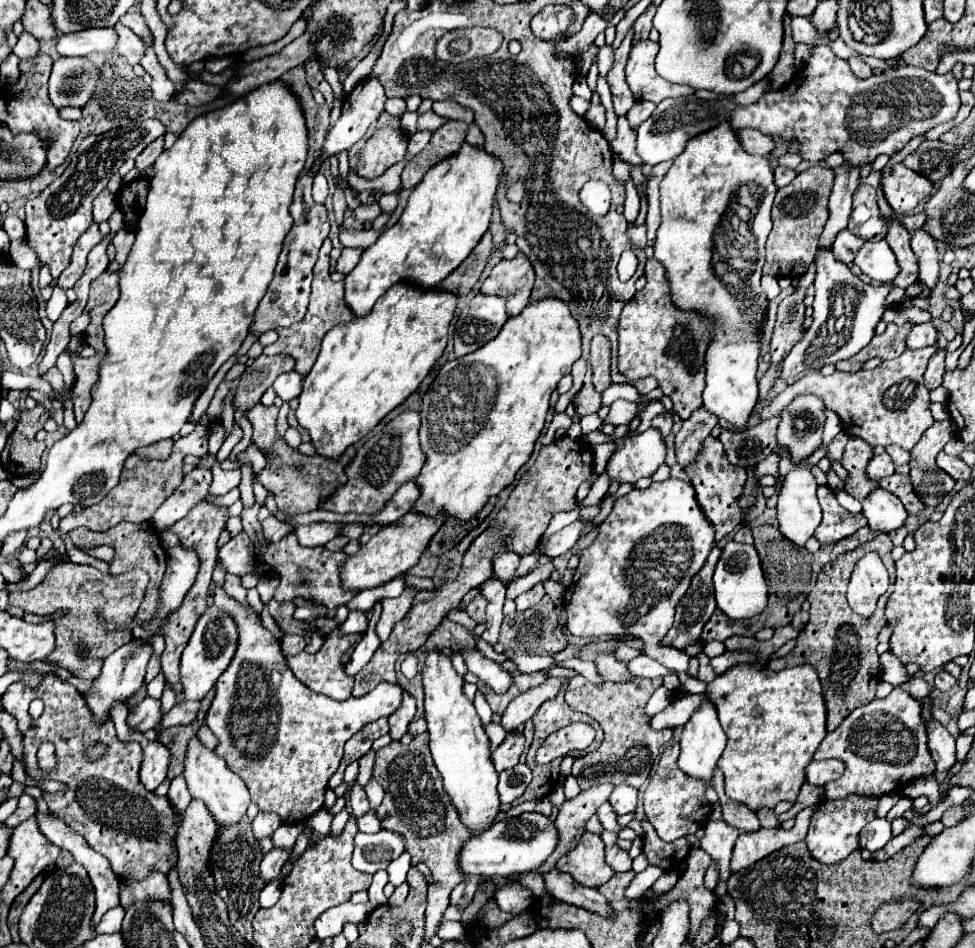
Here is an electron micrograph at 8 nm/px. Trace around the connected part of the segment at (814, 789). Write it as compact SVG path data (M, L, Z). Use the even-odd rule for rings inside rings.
M803 784L798 798L793 804L793 808L785 812L785 814L779 814L777 820L783 822L787 818L795 818L795 814L805 808L805 806L811 806L811 804L819 804L821 798L823 798L823 788L821 786L811 786L811 784ZM809 788L809 790L807 790Z

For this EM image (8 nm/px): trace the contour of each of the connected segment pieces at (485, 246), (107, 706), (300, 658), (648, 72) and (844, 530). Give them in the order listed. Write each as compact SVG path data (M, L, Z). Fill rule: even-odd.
M487 232L479 240L475 250L465 258L465 262L461 262L461 266L457 270L453 270L441 282L441 290L449 290L449 292L455 292L459 296L467 294L475 286L475 282L479 280L483 268L487 266L491 252L493 252L493 236L491 236L491 232Z
M133 640L127 642L125 646L121 646L119 650L115 650L103 664L103 670L101 670L101 676L95 680L95 686L85 692L85 698L89 702L89 708L93 710L95 718L101 720L105 716L109 716L111 712L111 704L113 702L125 702L127 698L135 696L139 686L143 684L143 678L145 678L145 668L147 668L147 662L151 660L153 656L153 646L137 646Z
M337 626L335 630L331 630L329 634L323 636L323 646L319 652L315 654L309 654L309 652L299 652L297 656L289 656L287 662L289 662L289 668L293 670L293 674L311 690L319 692L319 694L325 694L325 696L331 696L331 698L337 698L337 700L347 700L351 696L351 690L353 690L353 682L355 678L349 676L345 672L345 664L343 664L343 656L349 648L355 648L357 642L361 642L363 634L341 634L341 628Z
M639 40L633 44L629 60L627 60L627 84L637 100L649 100L659 104L665 98L689 96L695 90L691 86L671 84L669 80L661 78L655 70L655 56L659 44L651 40Z
M819 486L817 498L823 508L823 520L821 520L819 528L815 530L815 538L821 544L831 544L841 538L847 538L853 532L857 532L861 526L867 524L861 514L851 514L843 506L839 506L831 494L831 488Z

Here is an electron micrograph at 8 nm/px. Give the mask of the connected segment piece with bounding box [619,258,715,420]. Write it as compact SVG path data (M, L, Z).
M647 260L645 266L645 278L647 284L641 292L637 292L623 308L621 320L619 320L619 370L627 376L629 382L653 376L659 382L659 388L663 390L665 396L673 400L673 410L687 420L693 410L701 408L701 392L705 388L705 350L709 342L713 340L713 318L705 314L697 314L697 310L677 310L673 306L671 294L669 294L669 280L665 278L665 268L655 260Z

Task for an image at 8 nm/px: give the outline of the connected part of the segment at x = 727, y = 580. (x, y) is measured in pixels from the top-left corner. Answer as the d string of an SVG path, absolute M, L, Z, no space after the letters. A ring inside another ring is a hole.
M727 540L723 554L721 554L717 568L715 568L713 584L715 584L717 606L733 620L745 620L745 618L757 616L767 606L767 584L765 584L765 576L763 576L757 548L753 544Z

